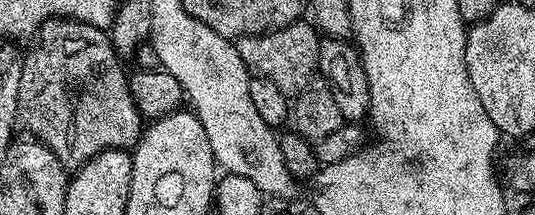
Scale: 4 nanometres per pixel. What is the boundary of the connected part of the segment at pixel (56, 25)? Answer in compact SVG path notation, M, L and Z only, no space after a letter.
M58 17L47 19L43 25L40 26L35 36L36 42L32 49L23 54L21 63L22 76L18 81L18 109L16 110L16 118L19 126L24 127L31 138L47 145L52 152L58 157L58 161L66 169L75 169L80 167L83 163L88 163L98 153L103 151L114 151L117 149L131 149L135 147L136 142L140 140L142 130L144 127L144 118L134 105L132 94L129 91L128 79L126 71L120 65L121 58L112 47L111 36L101 27L86 25L84 22L78 22L76 19L62 19Z

